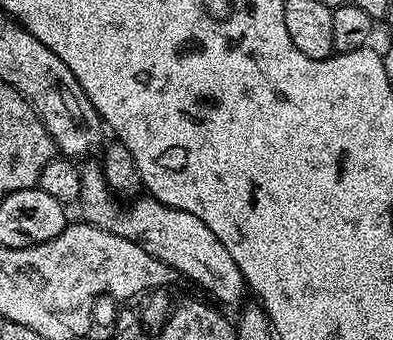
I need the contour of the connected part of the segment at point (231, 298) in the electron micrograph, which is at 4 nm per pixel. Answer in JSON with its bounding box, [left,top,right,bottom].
[79,166,247,308]

